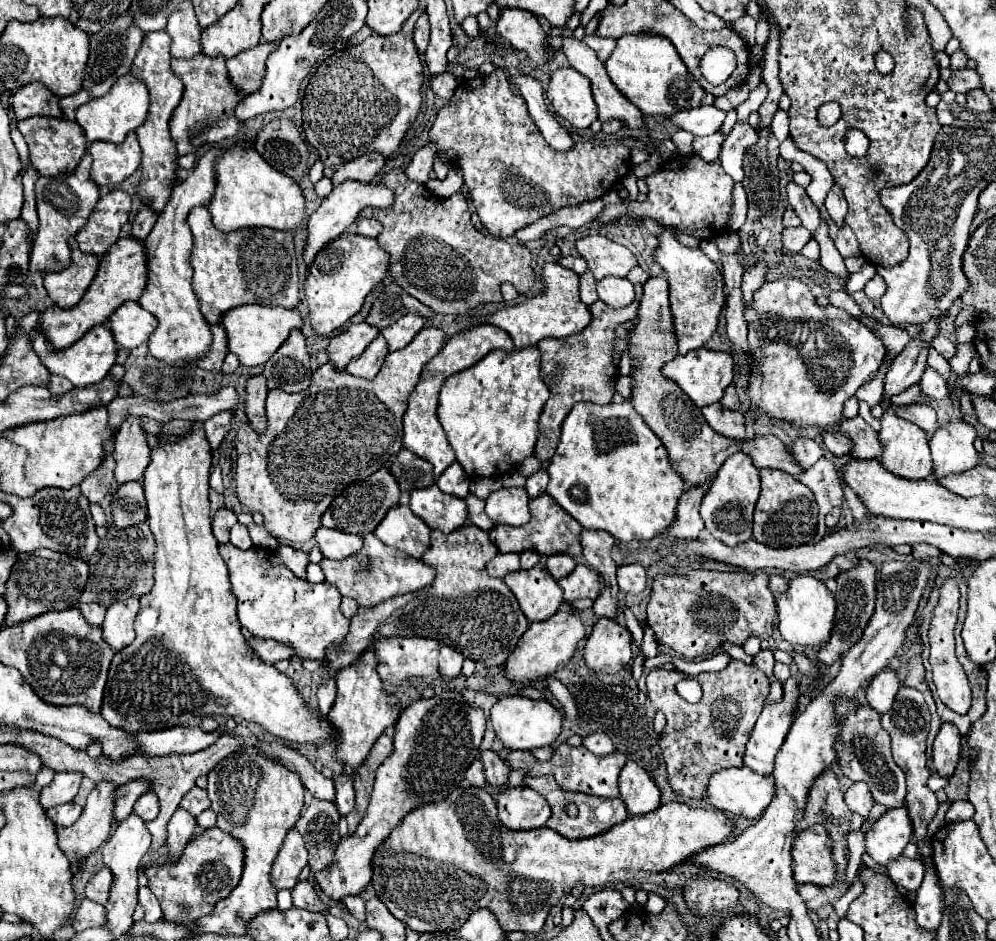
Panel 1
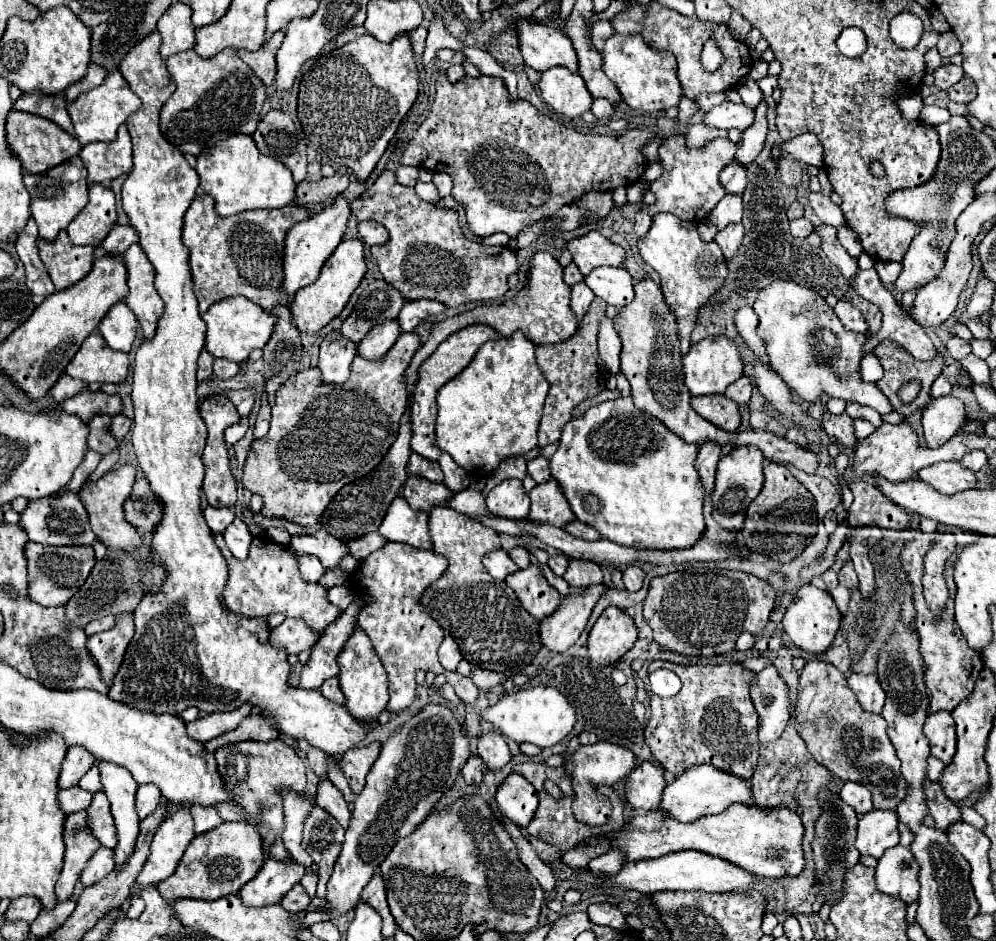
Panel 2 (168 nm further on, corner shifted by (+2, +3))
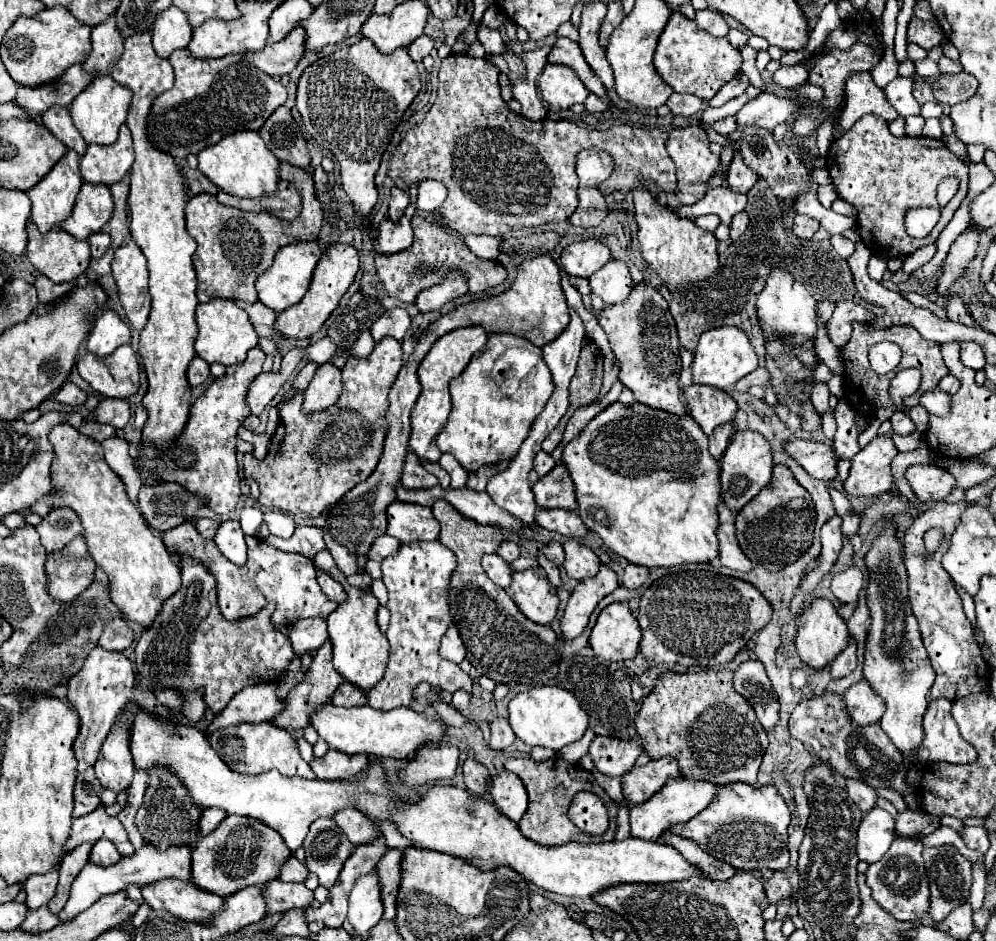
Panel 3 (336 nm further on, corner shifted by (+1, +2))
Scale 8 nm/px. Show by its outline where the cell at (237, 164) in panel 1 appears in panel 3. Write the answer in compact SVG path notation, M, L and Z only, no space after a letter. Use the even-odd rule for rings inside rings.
M237 131L217 145L203 149L199 155L199 169L225 193L237 197L259 197L263 193L273 193L279 181L279 161L277 157L265 147L263 139L257 131Z

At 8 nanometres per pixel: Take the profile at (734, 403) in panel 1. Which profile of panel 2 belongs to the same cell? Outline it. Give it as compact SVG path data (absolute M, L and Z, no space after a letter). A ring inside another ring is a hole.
M742 376L738 378L736 382L732 382L726 390L726 396L730 400L734 400L736 404L746 404L750 400L750 394L752 394L752 380L748 376Z

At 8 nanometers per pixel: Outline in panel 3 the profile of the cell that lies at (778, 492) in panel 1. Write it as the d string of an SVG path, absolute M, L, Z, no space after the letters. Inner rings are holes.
M775 465L771 483L753 497L753 503L749 501L749 505L735 515L735 533L741 551L767 571L779 571L785 565L795 563L813 543L813 525L815 505L809 493L797 485L797 479L789 473L787 465Z

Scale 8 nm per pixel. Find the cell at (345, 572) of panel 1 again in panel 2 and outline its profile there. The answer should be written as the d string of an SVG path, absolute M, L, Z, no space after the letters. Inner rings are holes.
M386 542L380 550L372 552L372 556L368 556L350 578L352 588L356 586L362 596L370 598L370 602L358 614L358 624L372 640L372 646L388 674L390 702L386 710L390 712L404 710L412 704L416 688L414 676L418 670L444 674L462 702L476 702L478 698L478 688L470 678L442 668L442 664L438 662L436 652L444 640L444 632L436 624L436 620L426 616L426 612L418 604L424 588L440 578L446 566L448 560L432 550L416 550L408 544Z

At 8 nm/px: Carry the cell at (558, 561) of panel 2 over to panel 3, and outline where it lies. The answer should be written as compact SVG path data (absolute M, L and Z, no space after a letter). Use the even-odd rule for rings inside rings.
M549 541L549 543L545 543L545 547L543 547L543 555L545 555L549 561L553 561L557 567L561 567L563 561L565 561L563 545L561 545L559 541Z

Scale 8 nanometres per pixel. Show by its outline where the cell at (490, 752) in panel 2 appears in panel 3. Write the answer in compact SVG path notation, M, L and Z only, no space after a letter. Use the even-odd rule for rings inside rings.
M493 719L491 721L491 741L489 747L491 749L507 749L511 743L515 741L515 733L509 725L507 719Z

